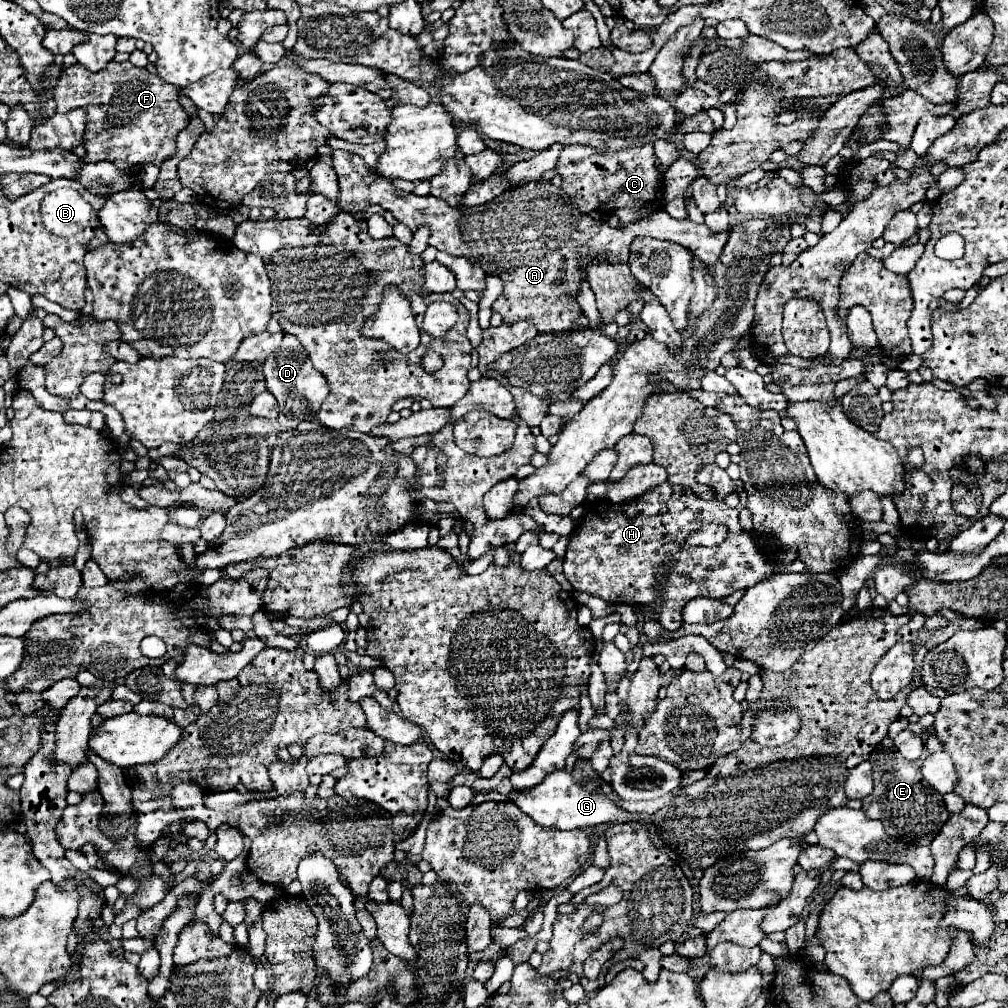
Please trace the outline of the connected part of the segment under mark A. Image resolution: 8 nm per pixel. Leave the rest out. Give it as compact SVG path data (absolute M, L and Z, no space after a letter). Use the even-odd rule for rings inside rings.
M334 151L332 159L340 183L340 211L360 213L370 205L382 205L396 221L402 221L412 231L416 231L418 225L428 225L432 231L432 247L478 263L486 275L498 275L504 281L504 295L492 305L492 311L498 311L504 323L528 321L538 327L540 333L572 333L576 321L584 317L576 297L580 283L586 279L590 259L598 257L606 263L628 264L630 243L638 235L682 243L686 249L694 251L706 267L714 267L728 241L728 231L714 235L706 225L676 221L664 209L626 229L610 227L600 219L596 221L580 213L574 205L566 205L566 197L560 197L556 203L556 187L550 181L522 183L482 207L450 207L432 195L418 197L394 189L384 177L370 173L362 157L354 153ZM560 277L564 279L562 285L558 283Z

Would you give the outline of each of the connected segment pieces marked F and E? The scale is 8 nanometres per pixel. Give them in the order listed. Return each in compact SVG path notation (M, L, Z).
M108 63L102 71L90 73L82 65L72 65L56 79L54 101L56 111L66 113L84 109L88 115L86 133L92 141L84 147L88 155L84 161L112 161L118 169L128 171L132 165L154 163L162 165L176 151L176 135L188 125L188 115L178 101L178 87L166 83L160 75L150 73L146 67L126 63Z
M888 737L878 743L868 761L874 769L874 791L862 801L862 811L870 819L880 819L890 837L902 839L906 843L930 845L934 841L934 835L944 827L946 819L950 817L944 805L944 797L934 791L930 783L926 783L920 767L914 761L906 761Z

